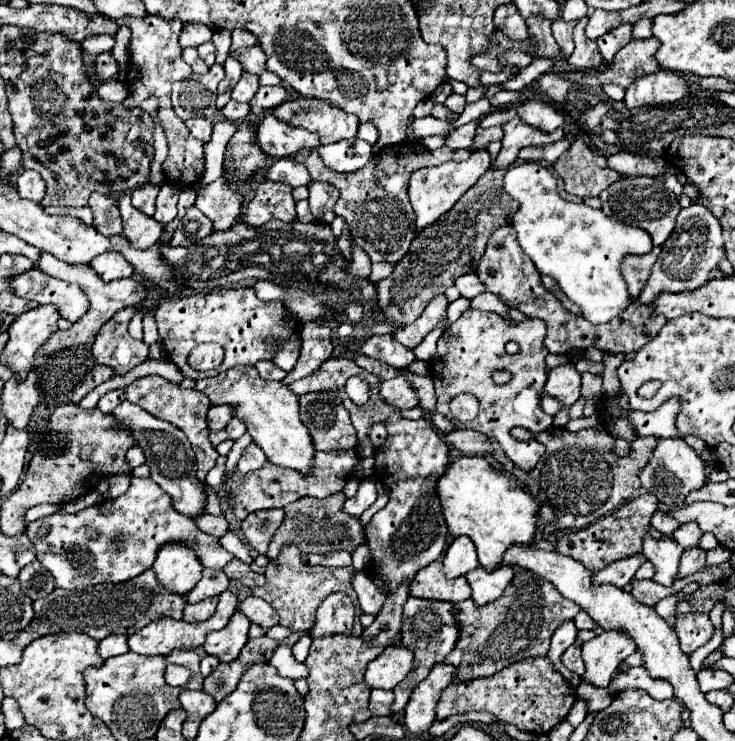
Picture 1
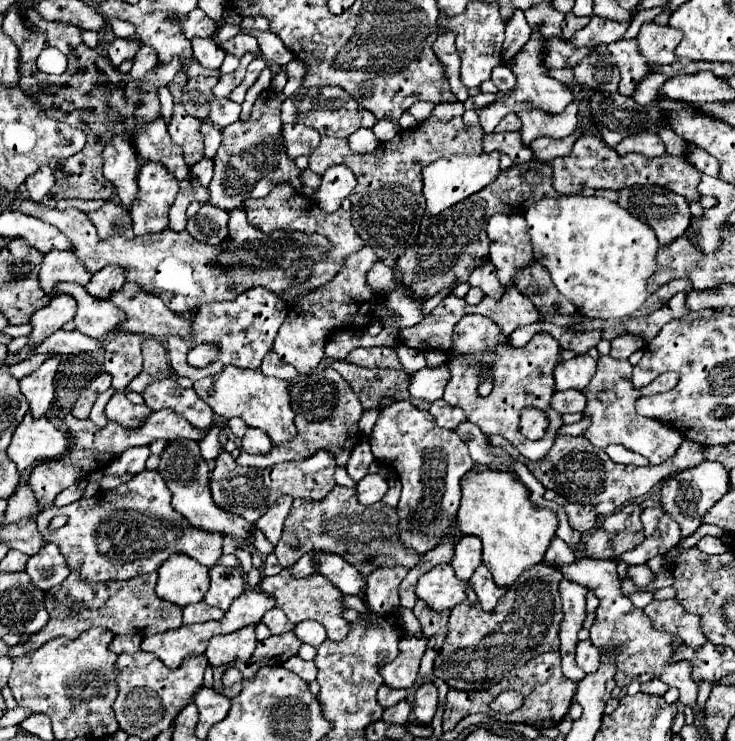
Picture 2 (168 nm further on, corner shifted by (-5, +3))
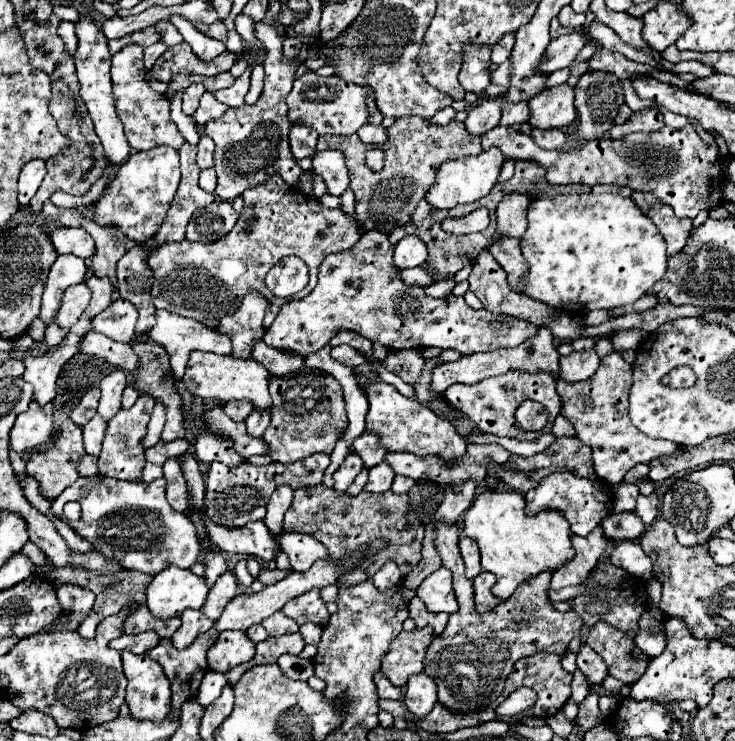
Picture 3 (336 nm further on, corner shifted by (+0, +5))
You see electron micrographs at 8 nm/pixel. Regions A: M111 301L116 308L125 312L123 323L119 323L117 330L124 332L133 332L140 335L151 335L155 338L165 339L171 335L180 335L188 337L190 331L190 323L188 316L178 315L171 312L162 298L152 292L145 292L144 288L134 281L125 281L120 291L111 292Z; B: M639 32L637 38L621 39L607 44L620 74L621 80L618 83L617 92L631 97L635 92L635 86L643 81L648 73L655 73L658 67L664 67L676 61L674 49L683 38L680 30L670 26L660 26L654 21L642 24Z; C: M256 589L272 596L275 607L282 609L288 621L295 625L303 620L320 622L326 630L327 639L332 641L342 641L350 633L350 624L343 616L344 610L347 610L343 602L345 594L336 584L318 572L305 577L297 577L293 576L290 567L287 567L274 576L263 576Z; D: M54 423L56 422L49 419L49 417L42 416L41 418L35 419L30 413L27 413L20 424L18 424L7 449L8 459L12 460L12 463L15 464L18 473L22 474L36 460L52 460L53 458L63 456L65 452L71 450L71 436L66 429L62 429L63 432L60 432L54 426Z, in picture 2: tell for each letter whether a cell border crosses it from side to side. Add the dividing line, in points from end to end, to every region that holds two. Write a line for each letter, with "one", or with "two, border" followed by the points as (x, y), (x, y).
A: one
B: two, border (636, 38), (638, 52), (646, 61), (649, 72)
C: one
D: one

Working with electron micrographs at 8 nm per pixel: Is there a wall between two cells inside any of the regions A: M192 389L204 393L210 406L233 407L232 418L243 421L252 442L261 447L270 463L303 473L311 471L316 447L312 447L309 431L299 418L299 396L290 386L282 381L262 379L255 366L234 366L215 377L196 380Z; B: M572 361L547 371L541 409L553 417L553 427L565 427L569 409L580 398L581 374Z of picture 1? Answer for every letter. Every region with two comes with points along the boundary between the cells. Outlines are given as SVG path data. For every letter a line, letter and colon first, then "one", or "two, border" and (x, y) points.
A: one
B: two, border (544, 394), (550, 394), (561, 404), (560, 411), (553, 417)

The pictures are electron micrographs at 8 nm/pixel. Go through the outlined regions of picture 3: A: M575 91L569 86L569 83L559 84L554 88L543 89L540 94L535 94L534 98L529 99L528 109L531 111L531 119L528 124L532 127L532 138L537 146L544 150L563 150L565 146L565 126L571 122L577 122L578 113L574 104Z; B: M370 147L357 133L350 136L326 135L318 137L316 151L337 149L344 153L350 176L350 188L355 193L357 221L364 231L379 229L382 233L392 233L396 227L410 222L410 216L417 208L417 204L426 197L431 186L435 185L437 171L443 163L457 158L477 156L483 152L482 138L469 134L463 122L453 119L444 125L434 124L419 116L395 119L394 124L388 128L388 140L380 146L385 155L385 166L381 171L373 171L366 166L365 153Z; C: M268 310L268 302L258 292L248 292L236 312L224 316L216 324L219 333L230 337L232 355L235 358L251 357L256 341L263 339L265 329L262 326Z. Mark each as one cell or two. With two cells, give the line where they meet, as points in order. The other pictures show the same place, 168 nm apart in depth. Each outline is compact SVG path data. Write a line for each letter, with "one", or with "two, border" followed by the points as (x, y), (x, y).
A: two, border (532, 129), (561, 128), (564, 130)
B: one
C: one

